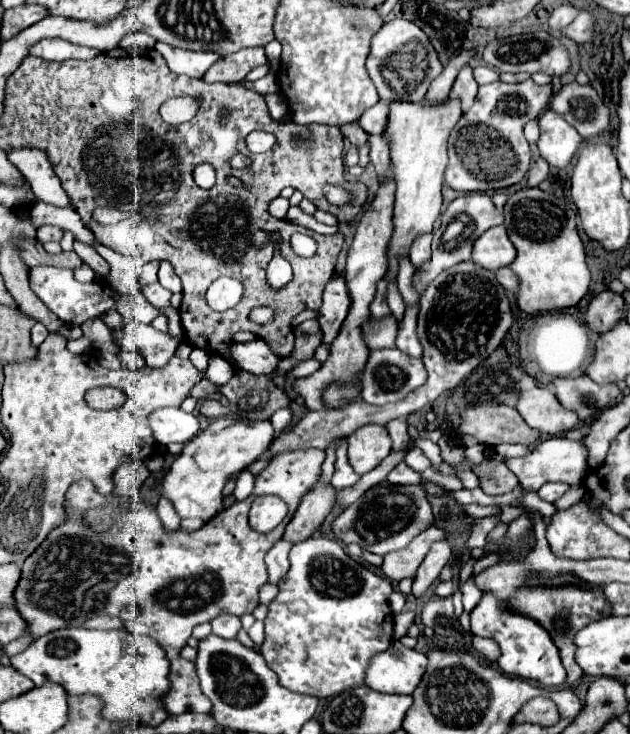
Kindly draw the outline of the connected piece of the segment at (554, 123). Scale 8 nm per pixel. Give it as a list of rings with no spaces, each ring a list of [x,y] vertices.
[[[544,109],[544,113],[538,117],[540,125],[540,139],[538,139],[538,149],[540,155],[552,165],[552,167],[566,167],[574,153],[578,151],[582,137],[578,131],[562,119],[558,113],[552,109]]]

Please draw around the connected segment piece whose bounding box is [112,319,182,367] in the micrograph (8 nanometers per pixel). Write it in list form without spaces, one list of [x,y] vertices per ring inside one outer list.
[[[126,319],[120,329],[112,331],[112,337],[122,349],[140,351],[150,367],[164,367],[182,341],[180,337],[170,337],[136,319]]]

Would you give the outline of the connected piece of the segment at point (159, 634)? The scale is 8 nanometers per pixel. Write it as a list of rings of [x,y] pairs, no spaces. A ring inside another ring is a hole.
[[[296,449],[296,451],[292,451],[292,453],[280,453],[280,457],[274,457],[274,459],[270,461],[270,465],[268,465],[262,473],[256,475],[256,487],[254,487],[254,493],[252,493],[248,499],[236,501],[232,507],[222,509],[216,517],[212,517],[210,521],[206,521],[206,523],[204,523],[200,529],[196,529],[196,531],[186,531],[186,529],[182,529],[182,527],[176,529],[176,531],[166,531],[166,527],[164,527],[162,521],[158,519],[156,507],[150,505],[150,503],[146,503],[142,497],[102,495],[102,493],[96,491],[96,487],[94,487],[92,481],[88,481],[88,479],[76,481],[76,483],[70,485],[70,489],[66,491],[66,513],[68,513],[66,521],[64,521],[62,525],[58,525],[56,529],[52,529],[50,535],[46,537],[46,541],[42,541],[42,545],[38,545],[38,549],[36,549],[30,557],[26,557],[26,561],[24,561],[24,565],[22,565],[22,575],[20,575],[20,581],[18,581],[18,589],[14,589],[16,609],[18,609],[18,613],[22,615],[22,619],[26,621],[26,633],[32,635],[34,639],[38,639],[38,637],[42,637],[42,635],[46,635],[46,633],[50,633],[50,631],[54,631],[54,629],[80,627],[80,625],[86,621],[86,613],[88,613],[88,617],[92,617],[92,615],[114,615],[114,617],[120,617],[120,619],[128,625],[128,629],[130,629],[132,635],[148,635],[148,637],[152,637],[154,641],[158,641],[158,645],[166,651],[166,657],[168,657],[168,661],[170,661],[170,683],[172,683],[172,687],[168,689],[166,697],[162,697],[164,709],[166,709],[170,715],[182,715],[182,713],[188,713],[188,711],[194,711],[194,713],[210,713],[210,711],[212,711],[212,705],[210,705],[208,697],[206,697],[206,695],[202,693],[202,689],[200,689],[200,681],[198,681],[198,675],[196,675],[196,665],[192,665],[192,661],[184,659],[184,657],[180,655],[180,649],[188,643],[194,625],[208,623],[208,621],[212,621],[216,615],[222,615],[222,613],[232,613],[232,615],[238,615],[238,617],[240,617],[240,615],[252,613],[252,611],[256,609],[256,605],[258,605],[258,589],[260,589],[260,587],[266,583],[266,579],[268,579],[264,555],[268,553],[268,549],[270,549],[270,547],[280,539],[280,535],[284,533],[284,527],[288,525],[288,515],[290,515],[290,517],[294,515],[296,505],[298,505],[298,501],[302,499],[302,495],[316,483],[318,475],[320,475],[320,467],[322,467],[322,463],[324,463],[324,457],[326,457],[326,453],[320,451],[320,449]],[[262,493],[272,493],[272,495],[284,499],[284,503],[288,505],[288,515],[286,515],[286,519],[284,519],[274,531],[270,531],[270,533],[258,533],[258,531],[254,531],[254,529],[250,527],[250,523],[248,523],[248,511],[250,511],[254,499],[260,497]],[[94,507],[112,507],[112,509],[118,509],[118,513],[114,513],[114,525],[112,525],[106,533],[94,533],[94,531],[90,529],[90,525],[86,523],[86,519],[84,519],[84,513],[86,513],[88,509],[94,509]]]

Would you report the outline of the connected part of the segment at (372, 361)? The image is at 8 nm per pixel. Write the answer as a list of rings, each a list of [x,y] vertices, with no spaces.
[[[380,349],[380,351],[372,351],[368,357],[366,369],[362,373],[360,397],[370,405],[396,403],[404,399],[410,391],[422,387],[424,383],[426,383],[426,369],[422,359],[408,357],[406,353],[400,353],[398,349]]]

